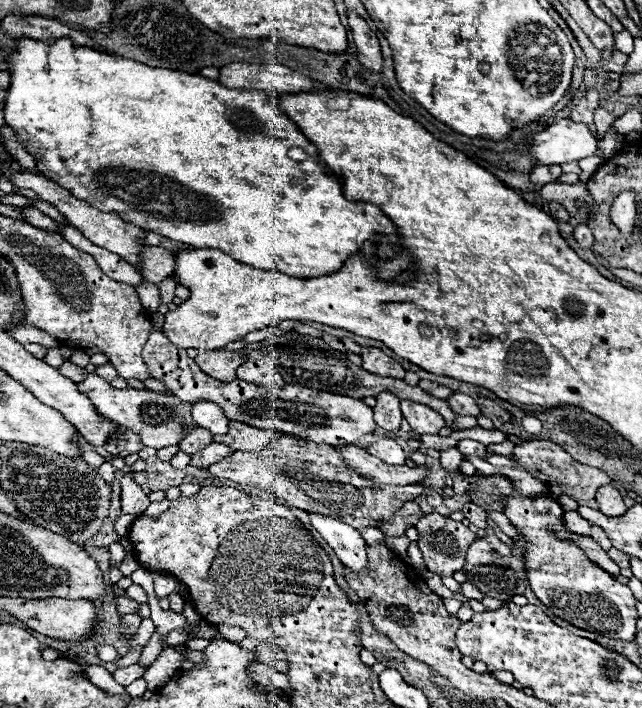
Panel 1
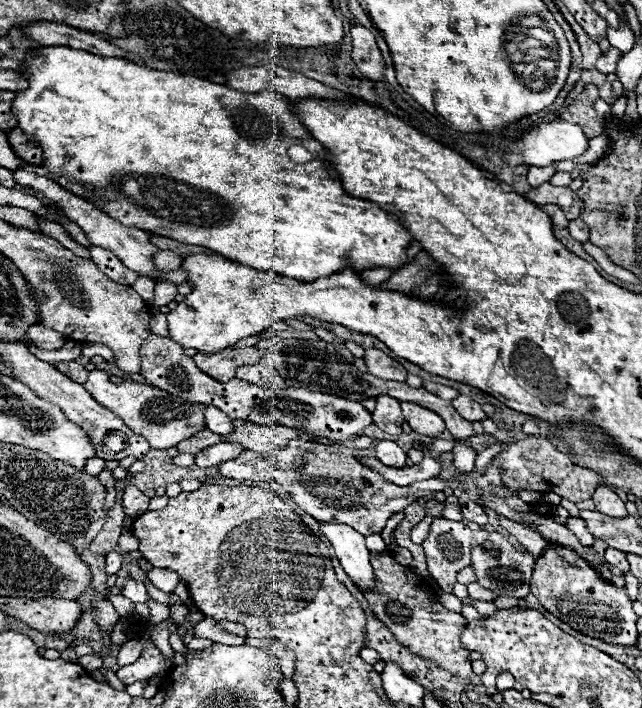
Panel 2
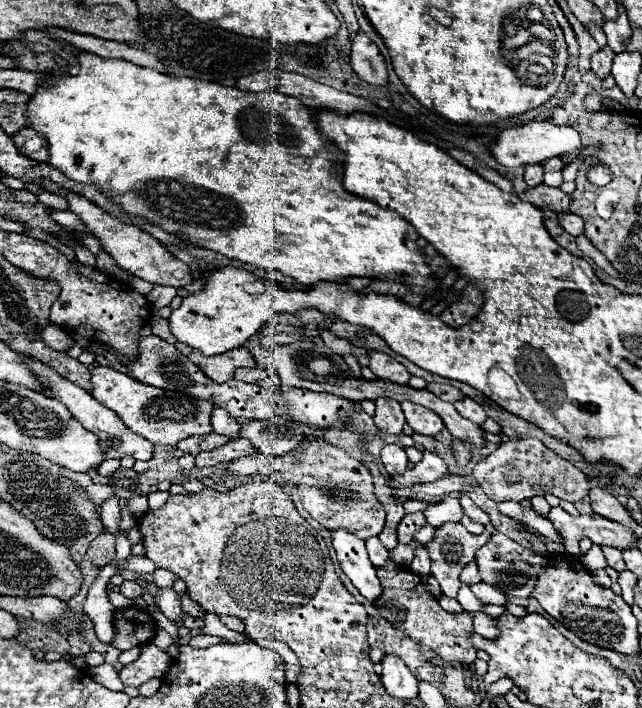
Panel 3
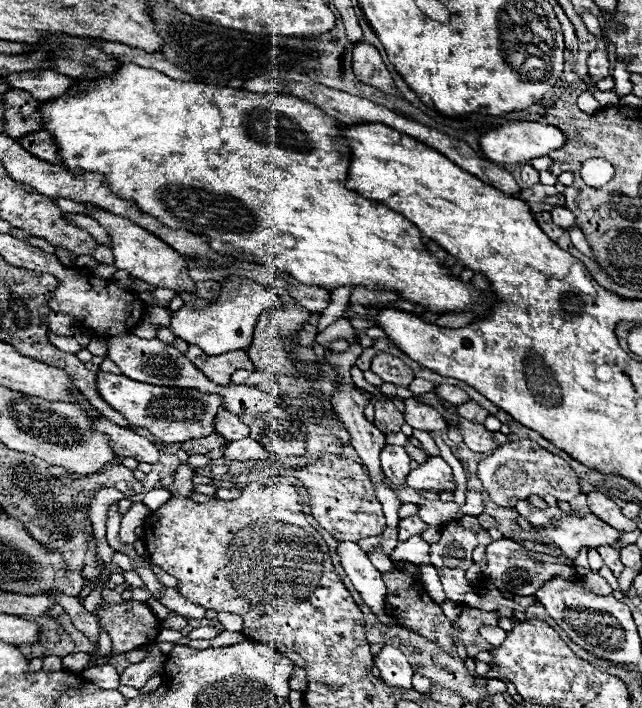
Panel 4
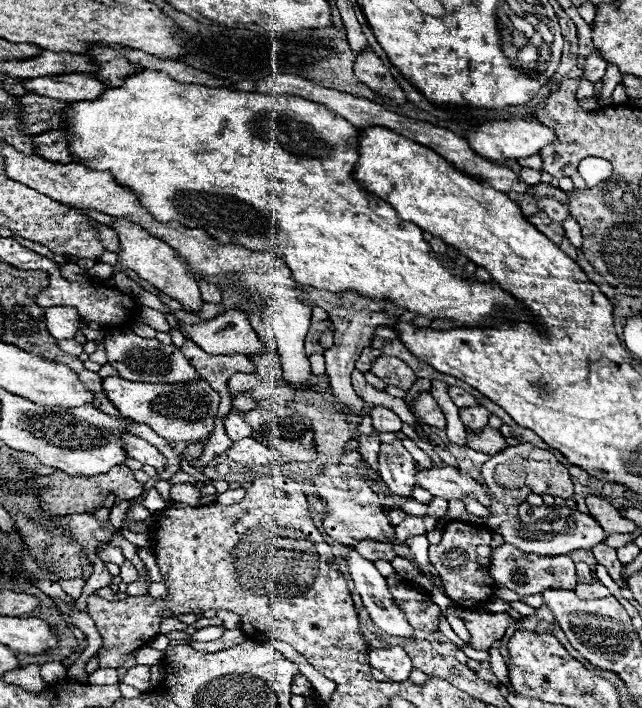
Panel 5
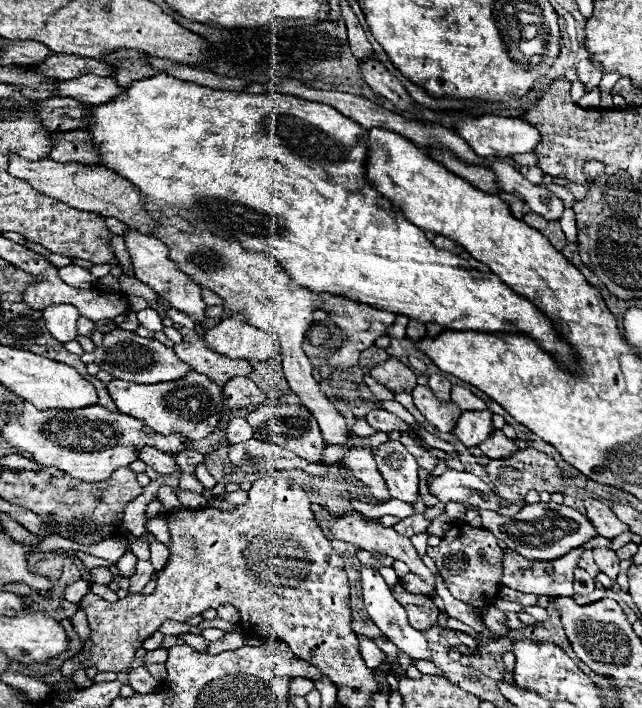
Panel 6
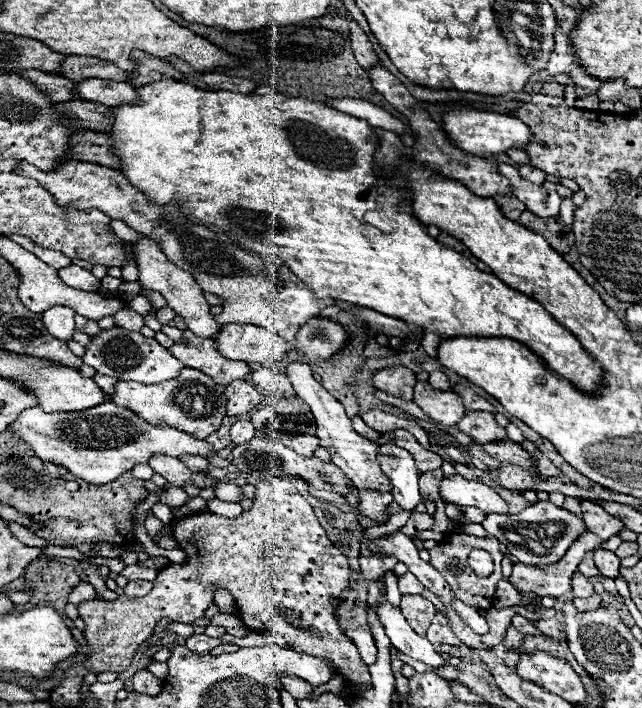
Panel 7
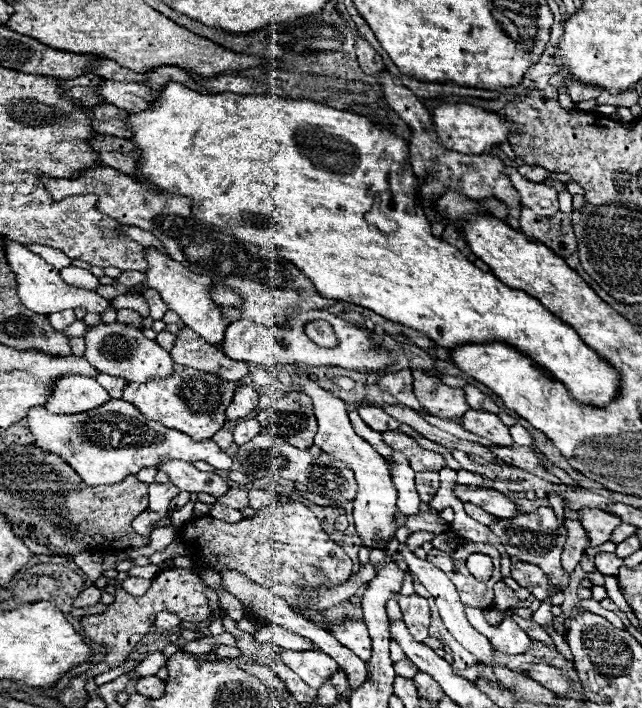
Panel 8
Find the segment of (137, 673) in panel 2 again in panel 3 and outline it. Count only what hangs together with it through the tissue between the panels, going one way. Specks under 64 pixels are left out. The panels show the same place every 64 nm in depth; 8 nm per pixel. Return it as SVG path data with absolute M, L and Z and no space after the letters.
M146 644L142 646L142 654L136 662L124 666L124 670L120 672L120 680L124 686L142 686L144 682L148 682L150 678L162 678L164 672L170 666L170 656L160 650L154 644Z

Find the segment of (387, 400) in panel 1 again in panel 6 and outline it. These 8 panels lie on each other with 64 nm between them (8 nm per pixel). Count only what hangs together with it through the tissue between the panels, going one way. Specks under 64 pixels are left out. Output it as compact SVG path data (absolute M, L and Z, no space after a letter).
M374 410L370 414L366 414L366 422L376 430L376 432L392 432L392 430L412 430L416 436L420 436L418 430L414 430L410 424L406 424L404 420L400 420L398 416L386 412L386 410Z

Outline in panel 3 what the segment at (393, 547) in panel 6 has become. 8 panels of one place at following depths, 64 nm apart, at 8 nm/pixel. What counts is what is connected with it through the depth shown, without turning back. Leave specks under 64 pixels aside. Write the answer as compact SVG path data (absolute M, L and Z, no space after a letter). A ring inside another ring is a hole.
M312 442L308 448L300 444L296 450L282 458L266 456L266 454L252 454L246 458L238 458L228 466L230 474L236 476L266 476L274 478L278 474L280 482L290 482L296 486L302 494L302 504L310 512L310 516L320 522L326 530L328 528L348 528L354 536L360 536L362 540L378 536L385 524L386 512L382 504L376 500L372 476L368 468L364 468L362 462L350 458L348 452L324 444L324 442ZM298 454L298 458L292 458Z

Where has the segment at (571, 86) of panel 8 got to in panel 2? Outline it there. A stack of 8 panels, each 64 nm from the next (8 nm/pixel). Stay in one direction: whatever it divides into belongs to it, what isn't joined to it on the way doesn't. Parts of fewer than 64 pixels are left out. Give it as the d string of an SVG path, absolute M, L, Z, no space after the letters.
M610 48L608 52L604 52L604 54L596 60L594 68L596 68L598 72L602 72L602 74L612 74L612 72L616 70L616 62L618 62L618 58L620 58L620 56L622 56L622 52L620 52L620 50Z

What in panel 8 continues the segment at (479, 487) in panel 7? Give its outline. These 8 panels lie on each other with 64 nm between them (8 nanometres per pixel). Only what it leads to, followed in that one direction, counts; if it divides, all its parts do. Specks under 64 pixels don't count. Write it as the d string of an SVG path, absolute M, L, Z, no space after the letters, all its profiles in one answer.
M456 484L454 492L462 502L472 502L496 518L512 518L512 516L520 514L518 506L512 500L508 500L506 494L502 494L498 490L490 490L490 488L468 490L466 486Z

